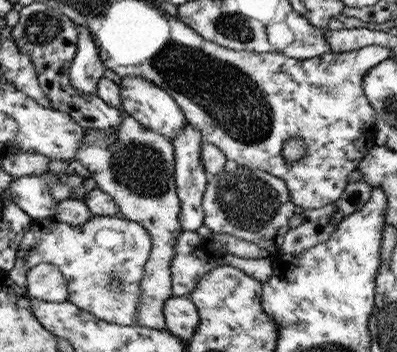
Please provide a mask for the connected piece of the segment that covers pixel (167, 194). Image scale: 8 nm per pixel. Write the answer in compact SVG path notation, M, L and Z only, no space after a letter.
M122 106L119 110L123 119L116 128L85 130L74 159L90 172L98 189L112 196L120 217L140 222L151 234L154 243L140 283L140 311L136 312L136 323L161 330L167 328L163 308L167 299L172 297L172 260L176 257L176 244L183 232L179 221L181 202L174 178L175 152L173 143L164 134L146 128Z

